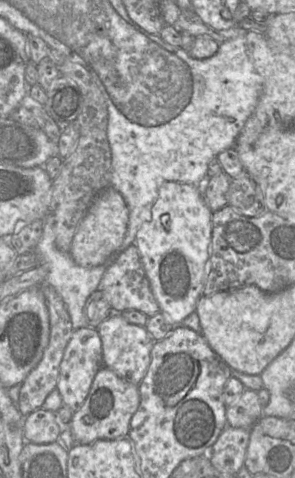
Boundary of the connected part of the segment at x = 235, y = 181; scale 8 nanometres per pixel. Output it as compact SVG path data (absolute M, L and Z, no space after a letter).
M245 170L238 177L231 178L227 201L227 205L247 217L256 217L267 212L260 186Z

